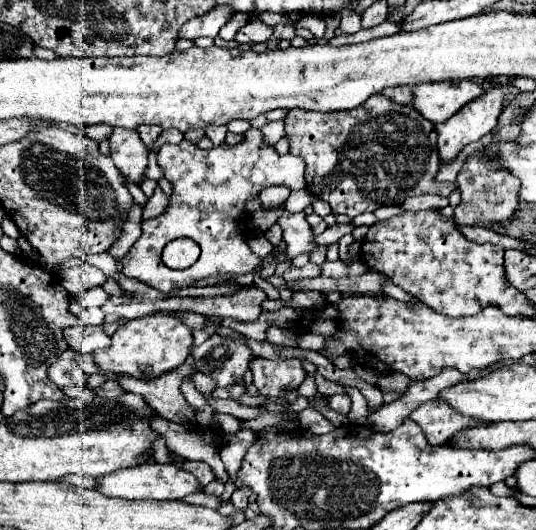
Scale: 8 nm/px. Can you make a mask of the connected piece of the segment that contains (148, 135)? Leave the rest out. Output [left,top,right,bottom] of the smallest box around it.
[137,125,161,147]

